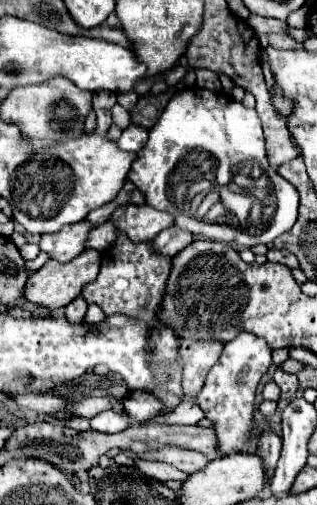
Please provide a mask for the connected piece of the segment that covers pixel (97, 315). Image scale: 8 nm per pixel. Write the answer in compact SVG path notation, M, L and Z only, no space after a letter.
M89 305L87 315L85 315L85 323L87 323L87 325L97 325L97 323L101 323L103 319L105 319L105 313L103 313L97 305Z

